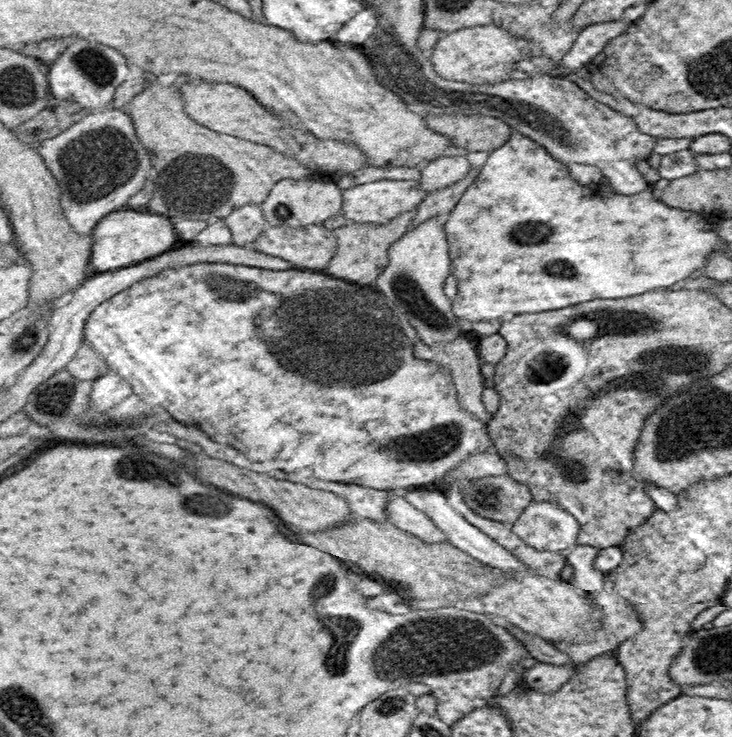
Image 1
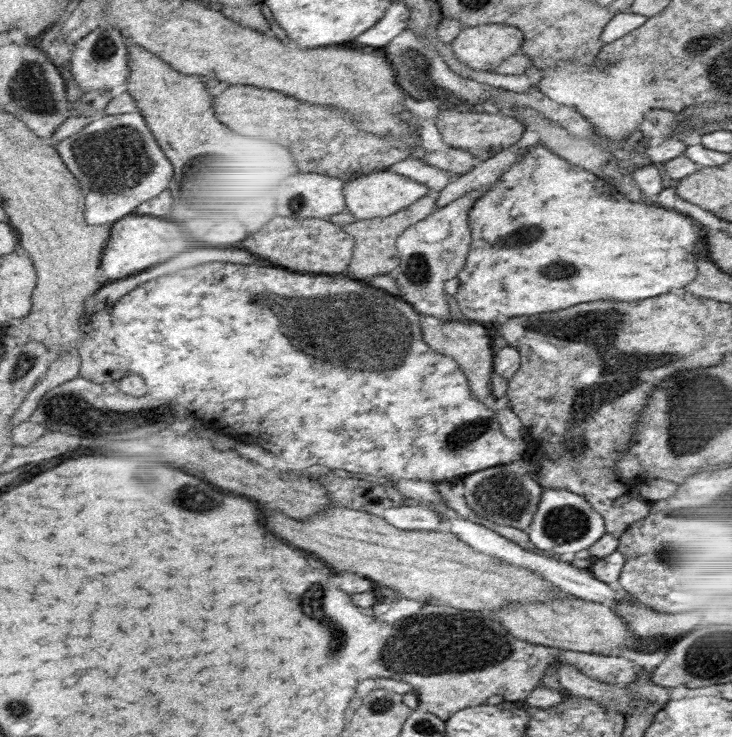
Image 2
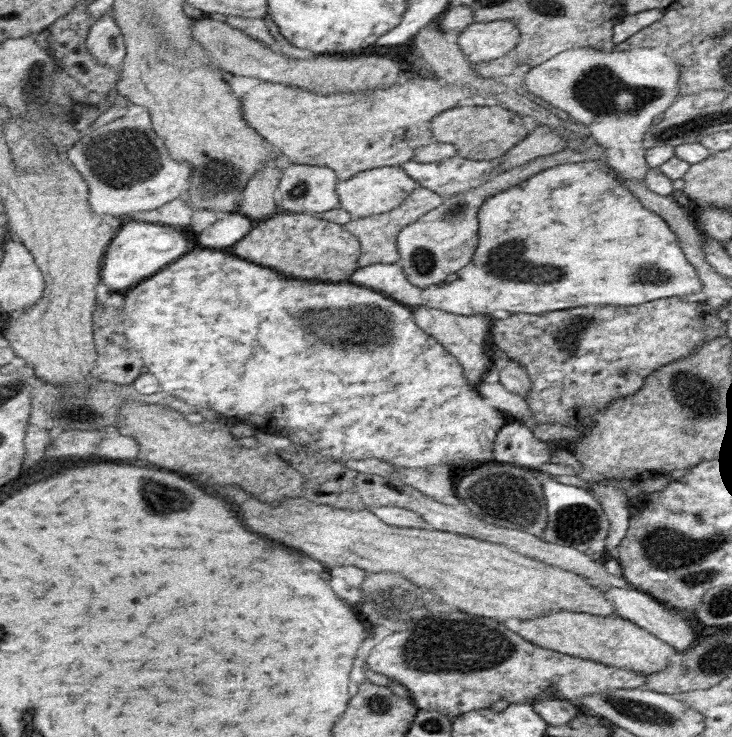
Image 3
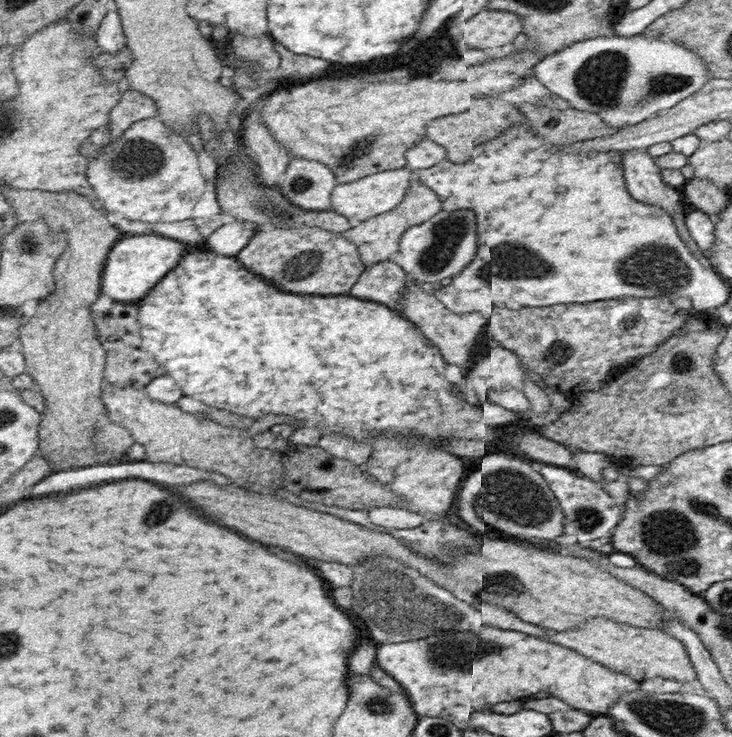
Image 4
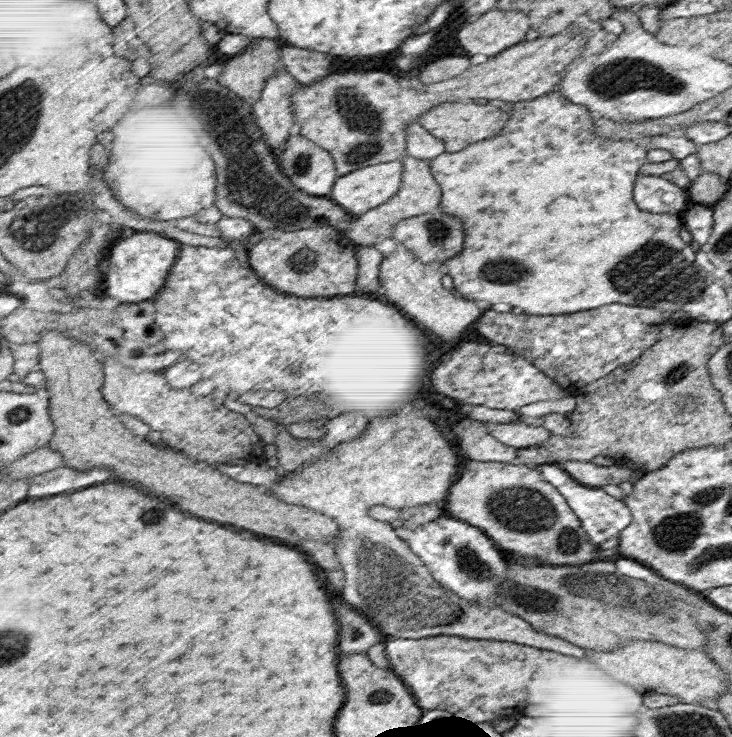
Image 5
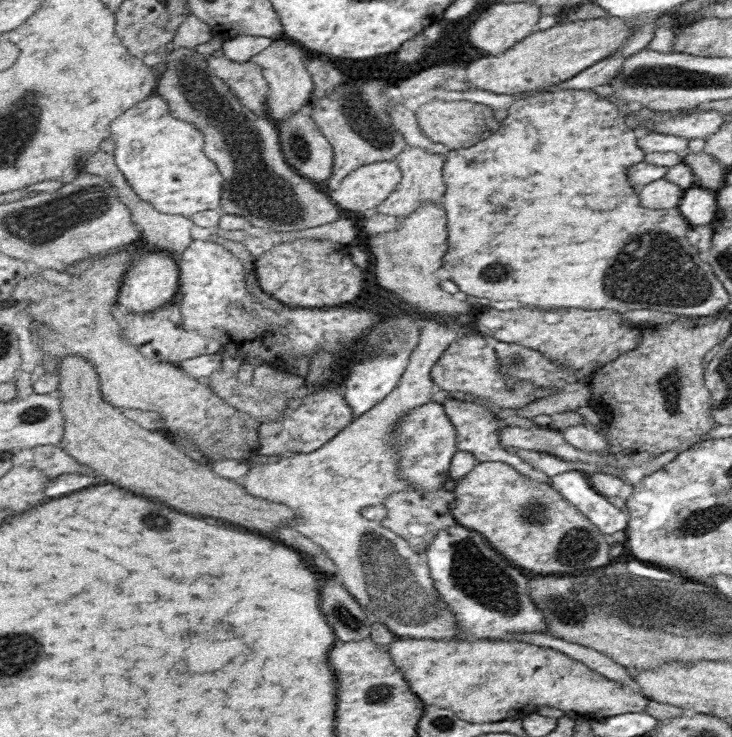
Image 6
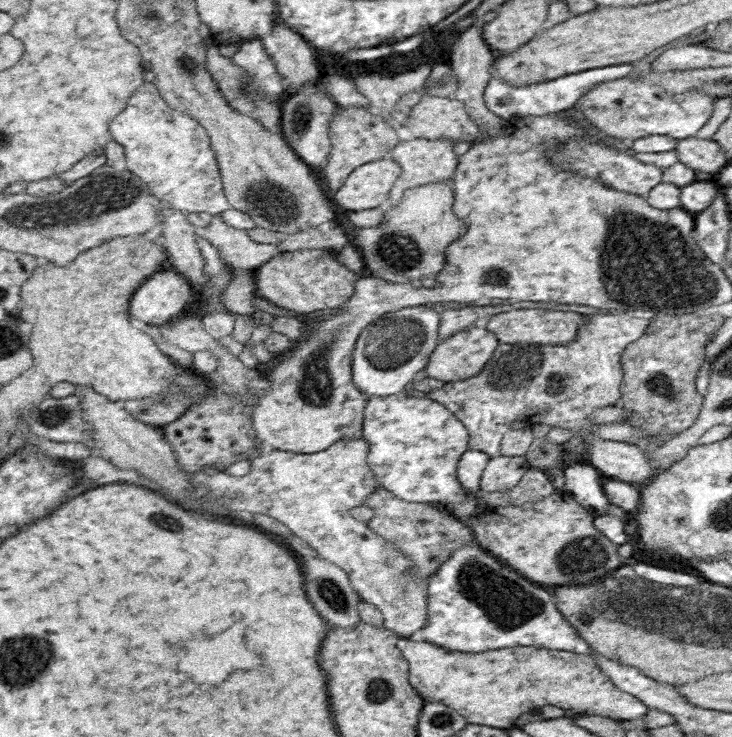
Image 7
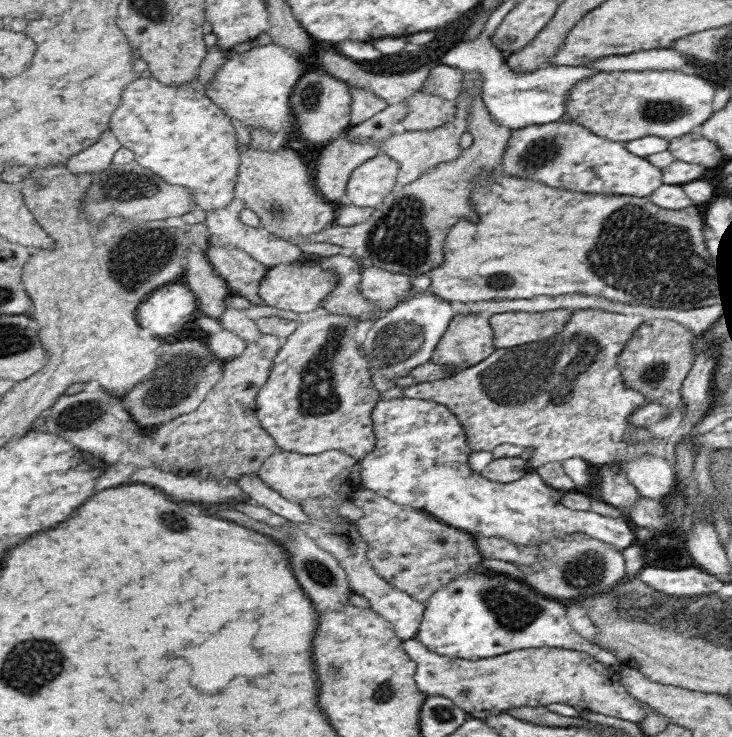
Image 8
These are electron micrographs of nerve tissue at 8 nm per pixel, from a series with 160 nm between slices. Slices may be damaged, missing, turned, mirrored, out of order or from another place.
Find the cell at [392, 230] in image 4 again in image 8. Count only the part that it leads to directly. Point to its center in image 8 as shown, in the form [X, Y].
[416, 152]

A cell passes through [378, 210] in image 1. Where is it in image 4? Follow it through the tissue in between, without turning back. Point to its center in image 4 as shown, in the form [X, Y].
[378, 193]

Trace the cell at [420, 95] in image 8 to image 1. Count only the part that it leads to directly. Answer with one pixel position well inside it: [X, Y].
[476, 132]

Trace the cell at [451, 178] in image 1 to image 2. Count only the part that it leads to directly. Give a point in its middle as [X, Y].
[456, 162]

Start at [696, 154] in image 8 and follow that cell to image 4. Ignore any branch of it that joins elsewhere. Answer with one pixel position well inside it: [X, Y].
[702, 195]

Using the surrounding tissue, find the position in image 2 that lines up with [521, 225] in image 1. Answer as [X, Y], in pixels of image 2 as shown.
[530, 226]

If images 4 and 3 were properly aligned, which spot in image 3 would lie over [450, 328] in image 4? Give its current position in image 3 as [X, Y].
[450, 322]

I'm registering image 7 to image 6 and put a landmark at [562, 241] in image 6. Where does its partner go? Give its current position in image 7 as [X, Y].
[562, 241]

